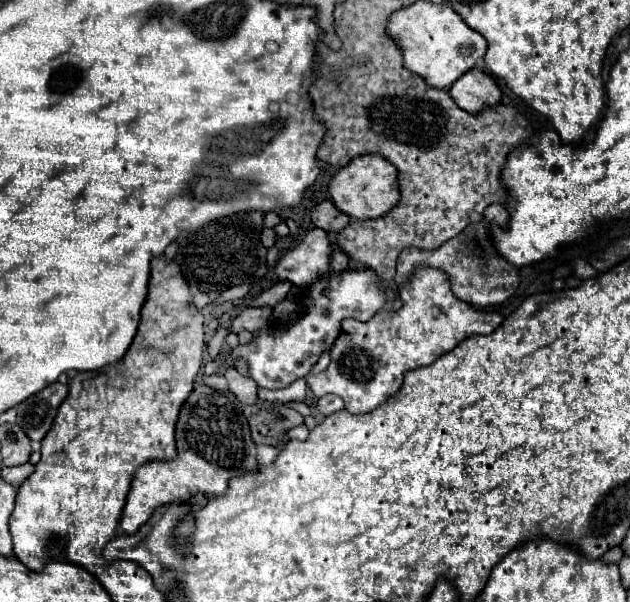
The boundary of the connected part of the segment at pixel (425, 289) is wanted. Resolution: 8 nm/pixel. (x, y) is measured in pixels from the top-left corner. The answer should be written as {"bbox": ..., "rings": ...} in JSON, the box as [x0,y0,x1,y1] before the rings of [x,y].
{"bbox":[305,267,503,413],"rings":[[[415,267],[405,287],[399,287],[399,299],[403,301],[403,307],[399,311],[379,311],[369,321],[357,321],[357,319],[343,319],[341,321],[341,335],[335,341],[331,349],[331,363],[323,373],[309,375],[305,381],[311,387],[315,397],[323,395],[339,395],[345,401],[345,409],[349,413],[369,413],[381,403],[385,403],[389,397],[393,397],[401,383],[403,375],[411,369],[423,367],[433,363],[437,357],[449,353],[453,347],[457,347],[463,339],[475,333],[493,333],[501,323],[503,317],[499,313],[481,313],[469,303],[457,299],[451,291],[449,277],[441,269],[433,267]]]}

